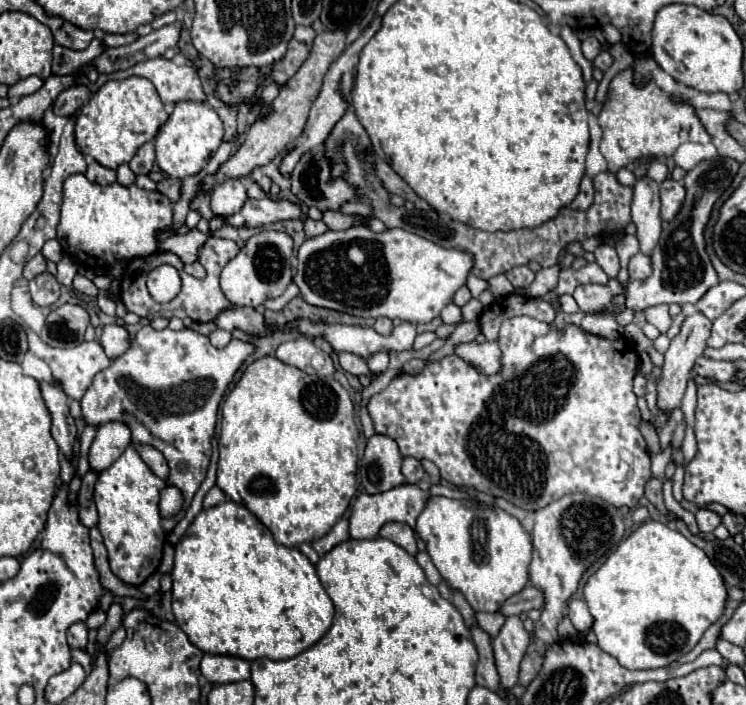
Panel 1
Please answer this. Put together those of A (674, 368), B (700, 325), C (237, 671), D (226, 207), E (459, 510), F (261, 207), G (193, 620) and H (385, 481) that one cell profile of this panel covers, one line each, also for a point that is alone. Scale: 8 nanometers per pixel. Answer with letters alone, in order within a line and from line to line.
A B
C
D
E
F
G
H

